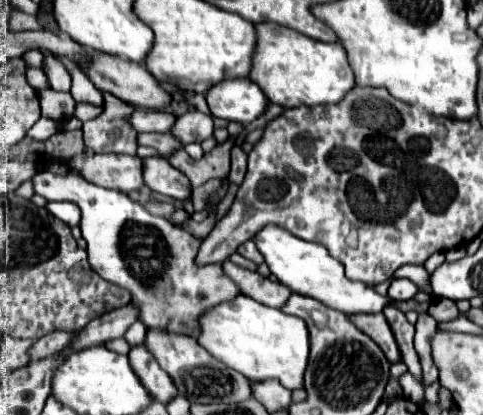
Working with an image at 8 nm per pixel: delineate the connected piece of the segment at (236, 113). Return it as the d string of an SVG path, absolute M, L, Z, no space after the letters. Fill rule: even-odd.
M249 78L247 80L225 80L223 84L215 84L215 88L211 88L211 92L207 92L205 96L207 96L209 110L215 118L223 118L229 122L233 120L239 124L249 124L257 120L267 108L267 96Z

